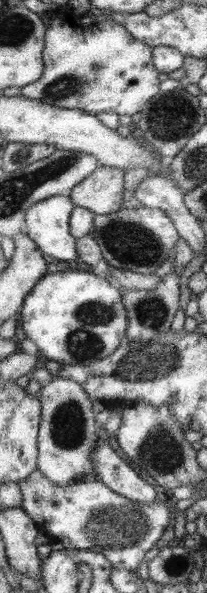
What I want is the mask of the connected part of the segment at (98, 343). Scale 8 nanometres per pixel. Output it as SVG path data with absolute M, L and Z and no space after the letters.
M48 272L25 297L21 308L21 326L26 336L37 345L43 359L69 365L96 363L116 352L127 336L129 314L121 302L121 295L121 289L113 288L103 277L95 276L95 272Z

